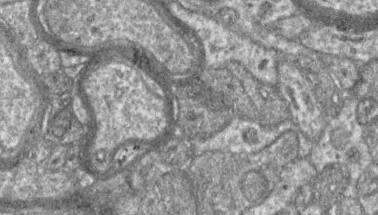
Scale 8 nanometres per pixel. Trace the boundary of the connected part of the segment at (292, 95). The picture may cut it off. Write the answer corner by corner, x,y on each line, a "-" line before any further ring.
281,56
277,64
276,89
287,103
290,120
310,141
319,139
327,116
320,108
312,85
293,59

